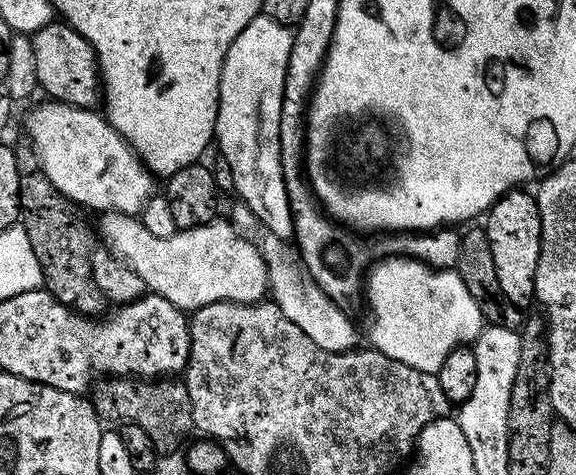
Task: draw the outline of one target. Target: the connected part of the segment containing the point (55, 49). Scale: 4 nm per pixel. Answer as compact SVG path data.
M64 20L48 22L36 30L31 39L37 86L45 89L52 101L65 102L69 106L96 107L99 102L99 71L97 57L87 40Z

